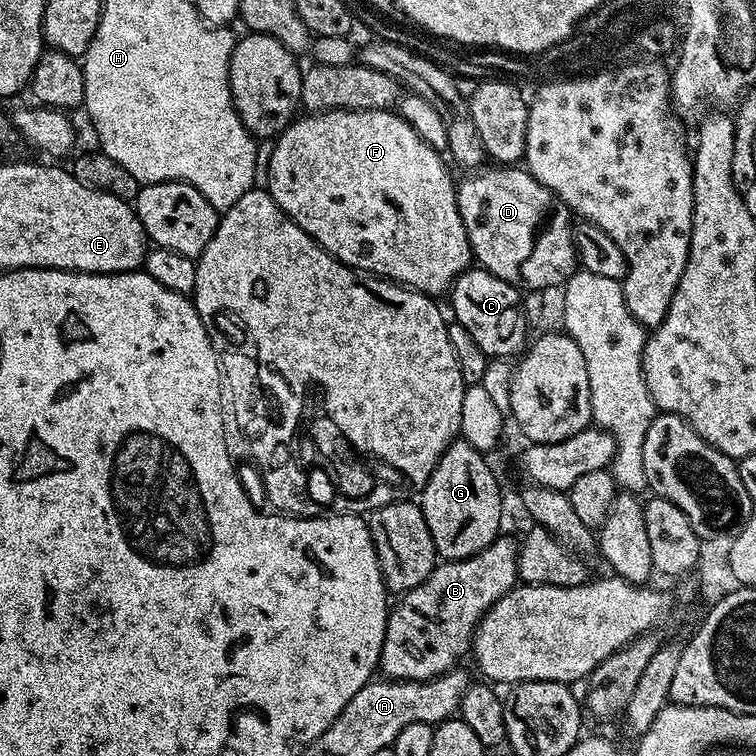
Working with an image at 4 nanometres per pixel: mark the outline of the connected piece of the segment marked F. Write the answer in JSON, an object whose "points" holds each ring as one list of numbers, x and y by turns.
{"points":[[339,108,336,112,304,114,293,119,286,131,275,137,273,144,276,145,273,146,272,157,268,160,266,191,274,198,274,202,279,208,290,217,293,224,301,228,308,237,326,249,330,255,347,264,349,268,402,284,405,288,415,288,425,296,436,298,439,297,439,292,447,293,451,289,452,283,463,272,468,271,473,263,474,257,466,234,466,226,462,226,462,214,458,214,457,181,452,180,451,174,448,173,449,165,446,163,445,157,441,153,435,152,426,142,422,142,420,135,402,119,397,111]]}

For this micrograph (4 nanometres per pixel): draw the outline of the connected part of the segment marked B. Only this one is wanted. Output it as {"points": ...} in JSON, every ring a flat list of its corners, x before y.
{"points":[[501,534,494,542,490,542,490,546,486,546,486,550,470,558,437,563,423,582,407,589,403,593,404,597,391,605,380,651,379,671,390,680,432,680,457,667,461,663,460,659,469,655,472,636,481,618,488,613,490,606,494,606,494,602,498,602,498,598,517,587,519,553,519,543,515,539,512,541,507,534]]}

